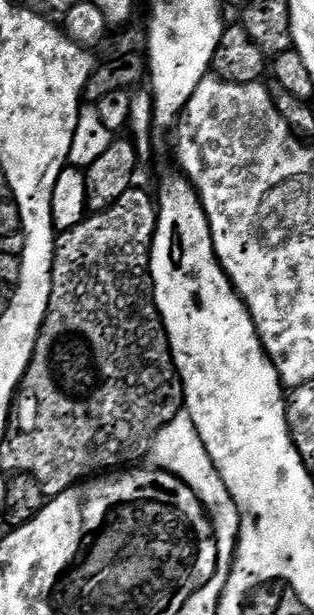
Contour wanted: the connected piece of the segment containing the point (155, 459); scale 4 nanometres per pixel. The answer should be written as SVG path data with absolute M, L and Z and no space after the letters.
M185 414L172 418L172 422L168 422L168 426L164 426L164 430L160 430L160 434L156 434L156 442L150 447L148 460L153 467L163 472L170 472L176 478L183 480L196 494L196 498L200 498L214 527L214 537L218 540L219 557L233 557L234 550L238 546L242 512L236 506L224 478L220 478L204 442L200 442L200 434L196 430L192 418Z

